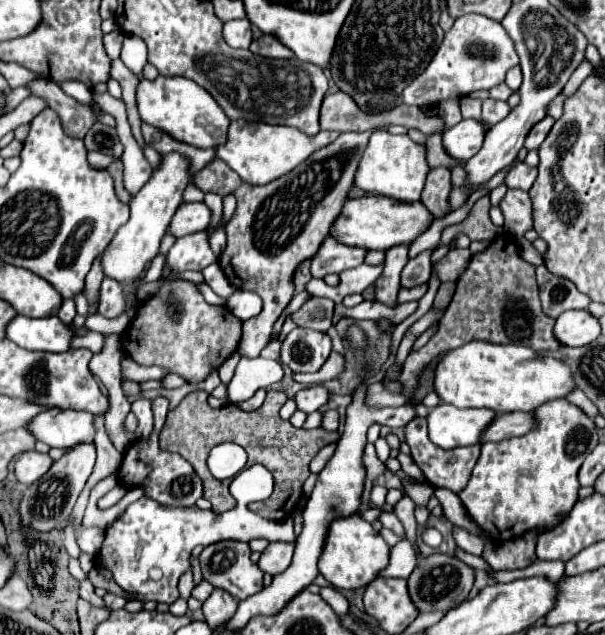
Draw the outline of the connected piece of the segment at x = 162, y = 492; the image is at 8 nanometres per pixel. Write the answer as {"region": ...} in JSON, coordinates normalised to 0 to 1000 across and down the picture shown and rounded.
{"region":[[[260,624],[253,630],[253,652],[256,652],[253,680],[243,690],[223,693],[220,699],[210,702],[200,737],[197,737],[197,759],[210,772],[236,769],[240,781],[273,797],[322,797],[322,791],[336,781],[332,753],[326,750],[319,734],[302,718],[286,715],[286,712],[269,712],[263,706],[263,680],[273,668],[276,649],[279,649],[279,630],[273,624]]]}

